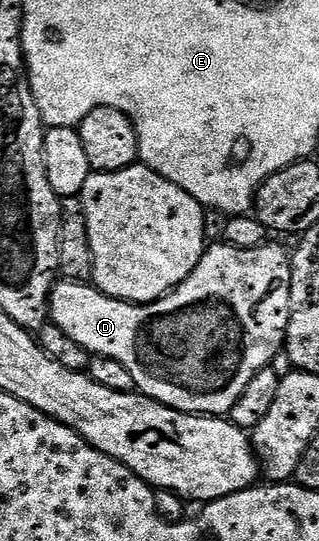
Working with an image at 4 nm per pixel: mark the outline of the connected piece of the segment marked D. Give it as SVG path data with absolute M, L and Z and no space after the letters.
M264 243L252 249L240 244L208 244L207 248L203 250L201 263L197 263L197 267L191 272L189 279L182 281L173 292L167 293L152 305L135 305L132 301L118 301L112 297L106 297L100 289L95 288L94 284L91 283L60 280L51 291L50 324L61 327L61 331L65 331L65 335L69 335L69 339L73 339L73 343L80 345L88 353L96 357L108 357L121 363L121 367L125 367L125 371L129 371L129 375L133 375L135 389L144 397L152 397L162 405L167 405L170 409L176 409L182 413L230 414L233 403L237 403L237 399L241 399L241 391L245 391L245 387L249 387L249 379L253 379L253 375L257 375L262 369L270 366L274 356L284 348L287 339L287 324L291 314L291 258L288 250L285 251L281 246L271 244Z

